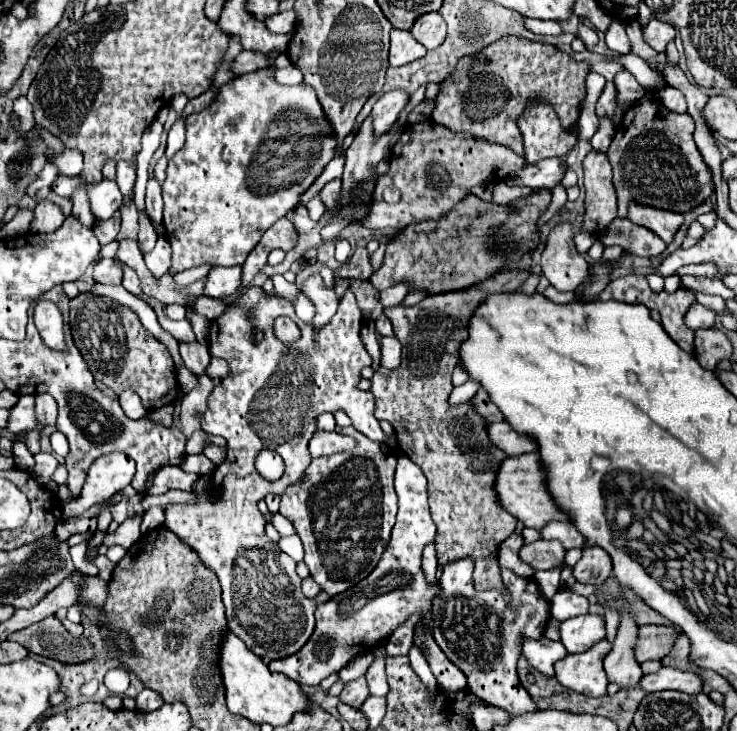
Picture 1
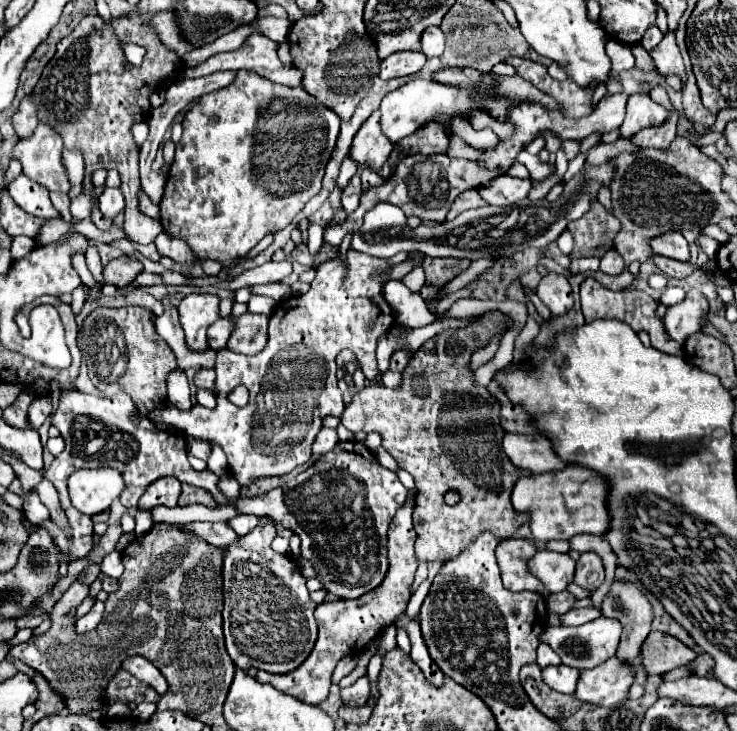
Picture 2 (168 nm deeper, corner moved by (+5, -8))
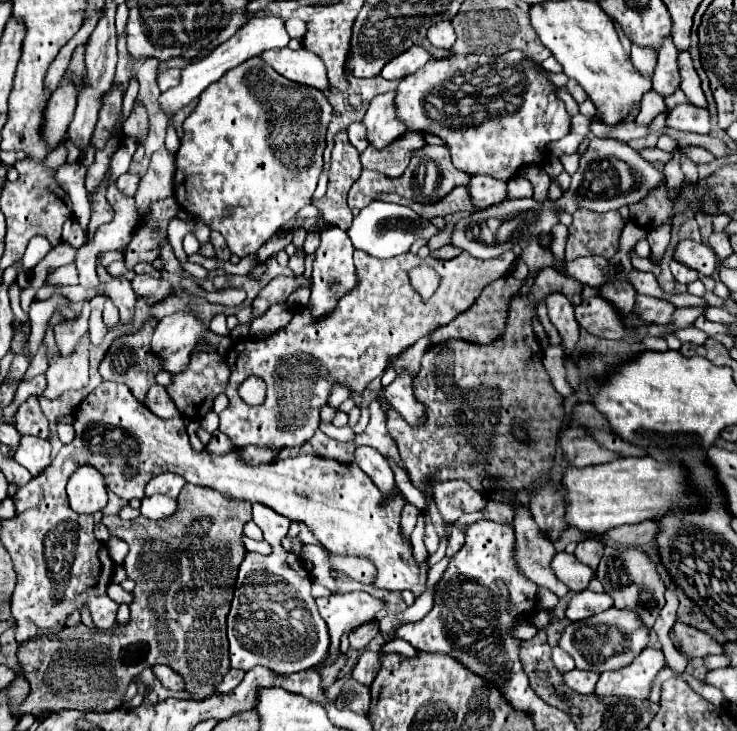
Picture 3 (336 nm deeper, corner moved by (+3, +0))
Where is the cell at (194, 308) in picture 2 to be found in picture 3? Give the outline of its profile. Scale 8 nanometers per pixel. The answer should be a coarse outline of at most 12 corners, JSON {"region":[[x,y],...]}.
{"region":[[194,314],[166,316],[154,330],[150,352],[170,374],[188,366],[198,336],[226,354],[232,338],[204,328]]}

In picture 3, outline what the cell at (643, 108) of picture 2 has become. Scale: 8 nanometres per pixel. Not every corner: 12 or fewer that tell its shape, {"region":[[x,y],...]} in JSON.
{"region":[[680,104],[668,114],[668,126],[710,134],[708,110]]}

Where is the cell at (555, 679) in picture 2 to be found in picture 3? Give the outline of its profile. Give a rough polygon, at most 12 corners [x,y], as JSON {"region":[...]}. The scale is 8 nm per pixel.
{"region":[[570,670],[564,684],[580,694],[594,694],[600,674]]}

